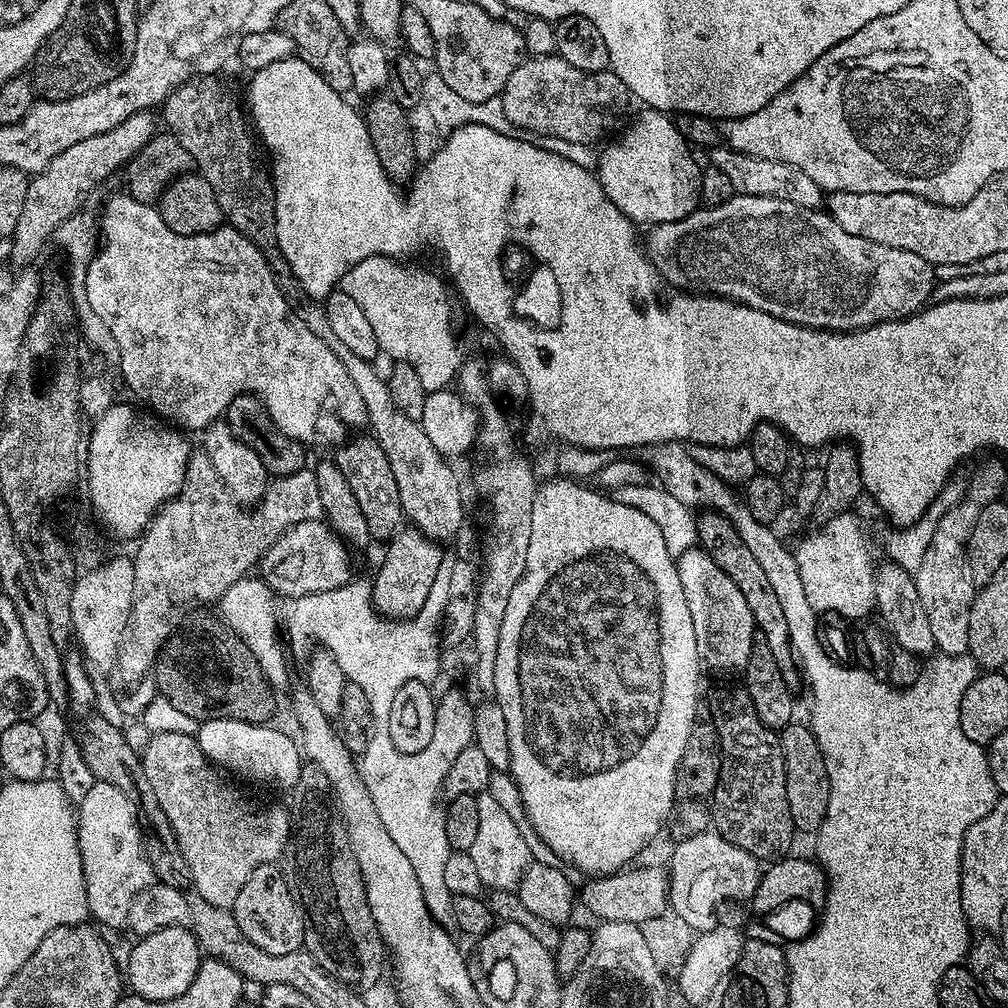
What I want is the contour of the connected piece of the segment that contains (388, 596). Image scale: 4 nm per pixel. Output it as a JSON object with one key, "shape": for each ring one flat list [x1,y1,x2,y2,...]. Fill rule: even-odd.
{"shape":[[411,526,397,531,387,541,386,547,388,549,376,572,376,580,371,581,372,604,381,616,393,622,410,620,420,613,422,606,428,604,430,586,434,586,434,578,438,578,438,566,442,566,446,554,440,550,441,545,437,541]]}

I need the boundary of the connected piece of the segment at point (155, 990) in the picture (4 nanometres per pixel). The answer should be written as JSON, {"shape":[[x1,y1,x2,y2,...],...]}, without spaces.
{"shape":[[187,927,163,928,149,936,139,937,135,943,128,956,127,987,147,1000,169,1000,178,998,178,994,186,994,202,963,200,943,191,931]]}

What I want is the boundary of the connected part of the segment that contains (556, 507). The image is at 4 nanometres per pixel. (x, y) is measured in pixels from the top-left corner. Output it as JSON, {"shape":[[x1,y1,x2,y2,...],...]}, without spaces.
{"shape":[[548,478,543,481,544,485,546,485,546,492,540,489,540,487,537,487,536,490,534,514,530,514,530,546,526,546,526,570,522,574,522,578,518,578,518,586,514,586,514,594,510,594,510,602,506,602,506,618,502,618,502,630,498,638,498,658,494,666,494,682,496,683,494,700,495,703,502,706,502,718,506,718,506,738,510,738,510,766,508,767,508,772,521,792,525,814,527,814,529,822,538,836,546,842,547,846,550,846,550,850,554,850,554,854,565,865,573,864,578,871,585,872,585,877,597,878,614,875,623,869,627,869,635,861,632,859,659,834,660,827,663,824,665,827,666,821,673,815,674,805,678,800,676,795,678,762,682,758,682,750,686,750,686,738,690,738,690,730,698,720,698,715,696,716,696,695,700,692,702,667,698,658,698,649,695,645,693,619,690,618,689,607,686,606,686,597,682,590,678,570,676,569,677,561,666,550,665,539,662,538,662,533,658,530,657,523,642,514,641,510,635,509,634,506,626,506,622,502,616,502,612,500,611,495,605,494,595,487,592,487,593,489,587,488,589,486,587,483,577,482,571,478,555,479]]}

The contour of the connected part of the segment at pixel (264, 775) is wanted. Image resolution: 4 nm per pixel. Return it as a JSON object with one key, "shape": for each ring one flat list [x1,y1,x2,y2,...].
{"shape":[[206,720,199,725,195,738,202,754,206,754,208,760,229,773,237,772,260,784,294,785,298,782,302,767,301,745,295,739,292,741,286,733,272,727,241,720]]}

